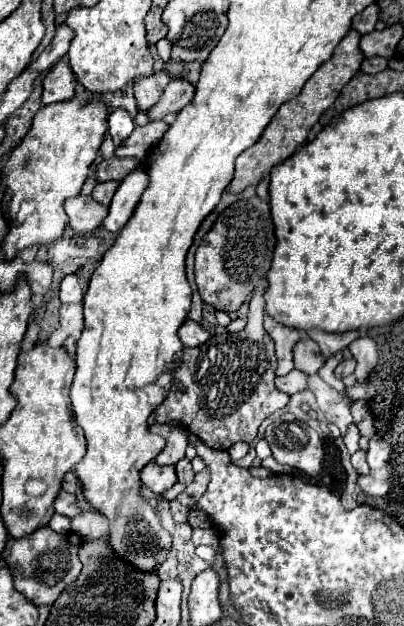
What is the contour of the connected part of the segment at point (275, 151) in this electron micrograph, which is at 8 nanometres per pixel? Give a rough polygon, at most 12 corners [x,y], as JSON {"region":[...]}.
{"region":[[350,30],[236,158],[228,190],[292,156],[364,60]]}

